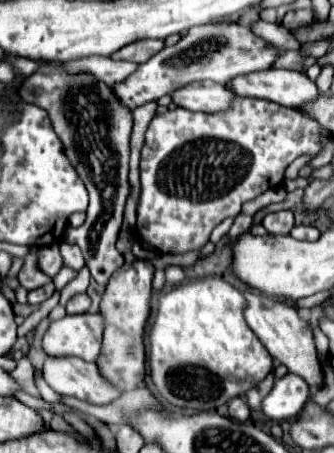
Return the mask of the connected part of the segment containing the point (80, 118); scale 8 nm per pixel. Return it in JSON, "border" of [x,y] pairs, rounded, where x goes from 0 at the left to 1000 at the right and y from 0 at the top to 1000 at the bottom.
{"border":[[[177,137],[117,146],[93,172],[63,185],[63,216],[147,247],[153,278],[189,318],[189,336],[213,366],[249,397],[266,424],[260,486],[237,503],[201,503],[189,530],[231,539],[249,552],[254,587],[272,609],[314,627],[332,605],[368,587],[368,565],[350,556],[344,534],[368,490],[368,459],[386,433],[386,305],[398,283],[398,247],[350,216],[344,199],[314,181],[290,181],[260,159],[213,163]]]}

